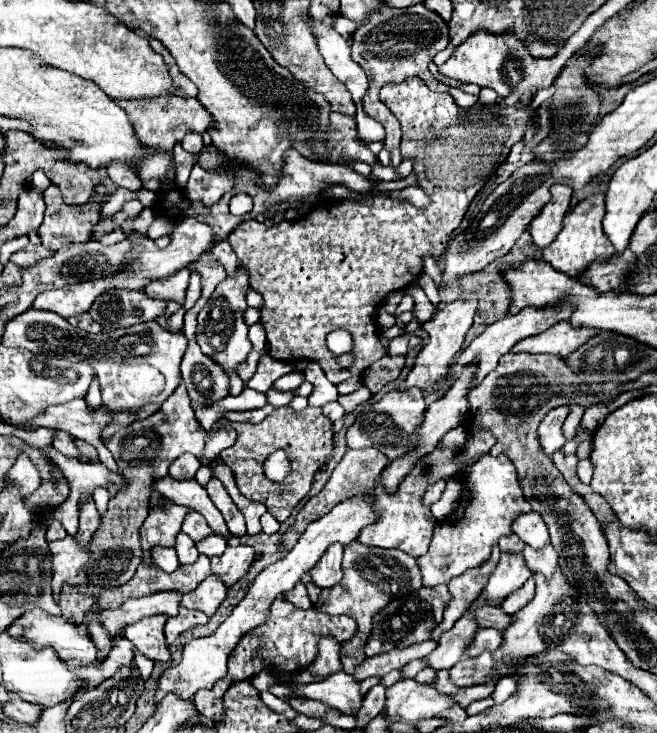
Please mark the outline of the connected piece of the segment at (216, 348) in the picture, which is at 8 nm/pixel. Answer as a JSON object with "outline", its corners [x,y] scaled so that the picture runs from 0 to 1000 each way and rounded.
{"outline":[[[361,360],[361,374],[355,379],[346,377],[336,387],[330,387],[318,412],[303,426],[303,445],[300,445],[300,456],[297,456],[306,477],[349,510],[349,516],[352,516],[349,535],[355,540],[367,538],[367,532],[370,532],[370,518],[361,513],[358,502],[367,494],[373,494],[376,483],[382,480],[382,467],[376,461],[376,442],[370,437],[370,426],[376,420],[376,412],[373,412],[376,398],[379,398],[379,371],[373,371],[373,366],[367,366],[367,360]]]}

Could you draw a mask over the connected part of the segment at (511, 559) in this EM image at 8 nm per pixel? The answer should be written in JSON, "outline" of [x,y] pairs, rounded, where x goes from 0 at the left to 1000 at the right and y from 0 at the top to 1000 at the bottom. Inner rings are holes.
{"outline":[[[763,753],[760,769],[750,778],[750,786],[744,789],[744,797],[732,808],[732,816],[717,827],[717,832],[738,827],[741,819],[747,819],[747,827],[756,827],[756,821],[769,819],[778,808],[790,805],[802,789],[808,789],[805,775],[799,775],[799,761],[793,756]]]}

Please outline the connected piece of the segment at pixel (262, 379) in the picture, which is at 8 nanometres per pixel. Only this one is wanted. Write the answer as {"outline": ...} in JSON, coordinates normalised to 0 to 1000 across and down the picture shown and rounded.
{"outline":[[[400,483],[394,491],[394,499],[391,499],[391,510],[379,521],[379,529],[388,529],[394,535],[406,535],[409,529],[416,529],[422,516],[428,516],[431,510],[440,510],[440,508],[446,508],[446,497],[428,494],[428,491],[412,488],[409,483]]]}

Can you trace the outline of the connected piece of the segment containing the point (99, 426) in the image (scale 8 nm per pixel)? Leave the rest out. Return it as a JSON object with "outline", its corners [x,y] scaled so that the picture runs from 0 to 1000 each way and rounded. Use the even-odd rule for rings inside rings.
{"outline":[[[108,546],[105,551],[87,551],[81,557],[72,557],[56,573],[50,573],[53,584],[81,584],[81,587],[99,587],[111,598],[123,598],[148,611],[152,630],[166,641],[178,643],[180,636],[166,614],[157,606],[152,593],[154,587],[163,581],[166,565],[160,565],[154,557],[148,562],[135,562],[129,554],[129,546]]]}

